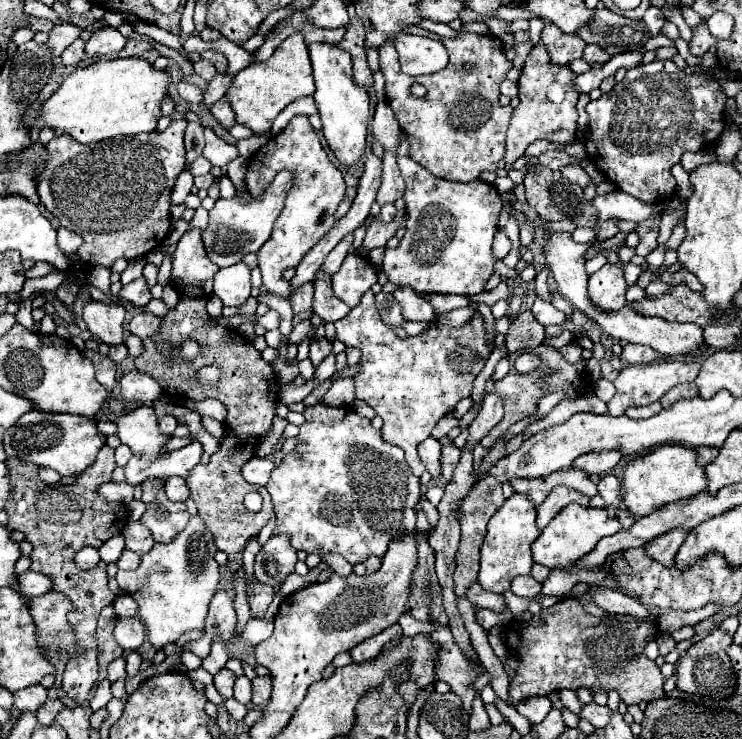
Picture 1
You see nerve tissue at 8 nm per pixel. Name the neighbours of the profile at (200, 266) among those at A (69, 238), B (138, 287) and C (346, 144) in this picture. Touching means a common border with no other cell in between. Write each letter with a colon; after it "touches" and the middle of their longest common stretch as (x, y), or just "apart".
A: apart
B: apart
C: apart

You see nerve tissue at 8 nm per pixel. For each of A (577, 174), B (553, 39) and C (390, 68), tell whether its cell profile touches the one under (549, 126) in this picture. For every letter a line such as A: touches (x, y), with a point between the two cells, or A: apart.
A: apart
B: touches (548, 56)
C: touches (506, 133)

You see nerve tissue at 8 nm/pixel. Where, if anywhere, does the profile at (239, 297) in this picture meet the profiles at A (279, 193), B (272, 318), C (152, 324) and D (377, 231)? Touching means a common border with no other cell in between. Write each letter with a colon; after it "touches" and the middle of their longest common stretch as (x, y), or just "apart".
A: touches (230, 264)
B: apart
C: apart
D: apart

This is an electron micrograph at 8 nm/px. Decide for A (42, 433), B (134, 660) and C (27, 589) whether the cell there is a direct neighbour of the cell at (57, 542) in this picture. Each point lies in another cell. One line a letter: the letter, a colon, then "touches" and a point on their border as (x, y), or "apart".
A: touches (22, 460)
B: apart
C: touches (44, 575)

